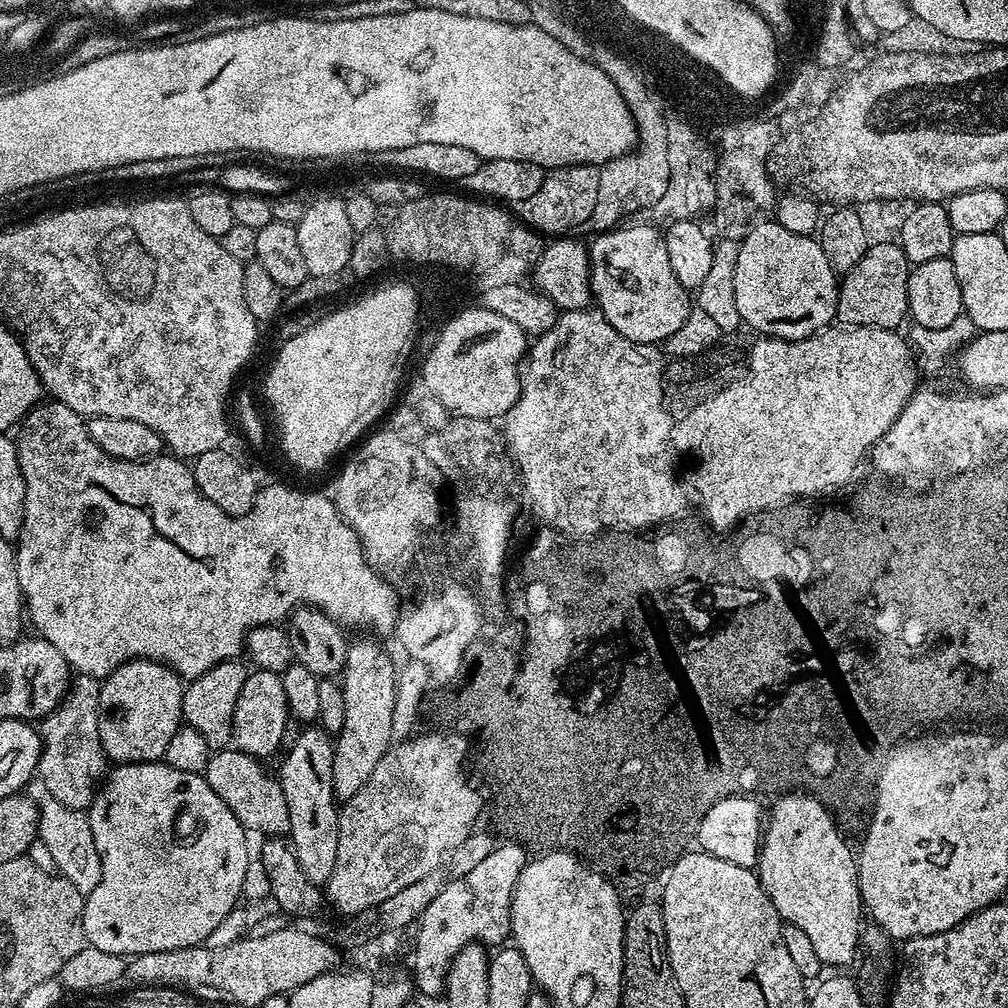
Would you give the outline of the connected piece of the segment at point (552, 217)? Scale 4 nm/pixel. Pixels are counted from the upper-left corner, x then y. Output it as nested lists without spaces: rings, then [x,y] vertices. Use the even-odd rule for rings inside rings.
[[[569,164],[551,168],[545,173],[536,193],[526,201],[517,203],[516,210],[522,216],[521,221],[531,229],[549,236],[564,234],[566,230],[587,223],[597,202],[600,182],[599,169],[595,165]]]

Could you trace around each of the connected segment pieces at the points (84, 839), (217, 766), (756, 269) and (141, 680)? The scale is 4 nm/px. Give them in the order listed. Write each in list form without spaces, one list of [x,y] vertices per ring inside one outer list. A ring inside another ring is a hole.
[[[31,781],[26,789],[27,795],[35,801],[39,810],[39,839],[42,839],[56,861],[59,875],[66,879],[80,893],[87,896],[101,880],[101,860],[97,846],[90,831],[88,817],[84,812],[62,805],[44,783]]]
[[[229,746],[213,751],[208,760],[203,778],[230,806],[234,818],[238,818],[240,825],[249,833],[261,832],[264,838],[280,838],[287,833],[290,826],[290,810],[286,810],[286,794],[282,794],[282,786],[275,775],[272,776],[263,768],[261,761],[254,756],[247,756],[244,752],[237,752],[235,747]]]
[[[768,218],[752,225],[739,241],[738,266],[734,266],[734,302],[738,302],[738,314],[761,337],[780,340],[800,340],[823,331],[837,319],[836,307],[840,285],[838,273],[830,266],[816,236],[793,234],[786,226]]]
[[[128,660],[100,684],[100,741],[104,755],[116,764],[163,761],[170,738],[184,719],[185,681],[159,660]]]

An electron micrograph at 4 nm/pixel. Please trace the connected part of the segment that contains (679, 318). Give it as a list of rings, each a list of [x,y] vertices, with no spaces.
[[[651,223],[632,224],[629,228],[617,226],[610,232],[601,232],[586,252],[586,263],[590,269],[592,300],[595,307],[626,338],[635,344],[663,345],[674,330],[679,330],[682,322],[686,322],[690,311],[690,296],[683,286],[674,278],[674,270],[670,270],[670,257],[666,254],[664,237],[659,227]]]

